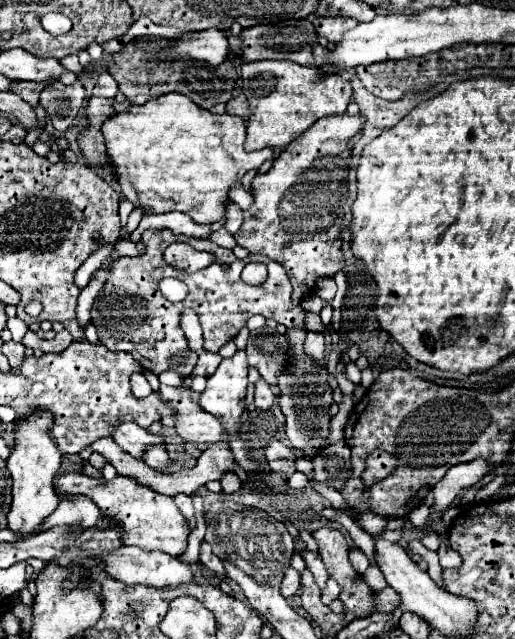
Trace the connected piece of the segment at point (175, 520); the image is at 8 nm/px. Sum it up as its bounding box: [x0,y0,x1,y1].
[56,473,190,555]

